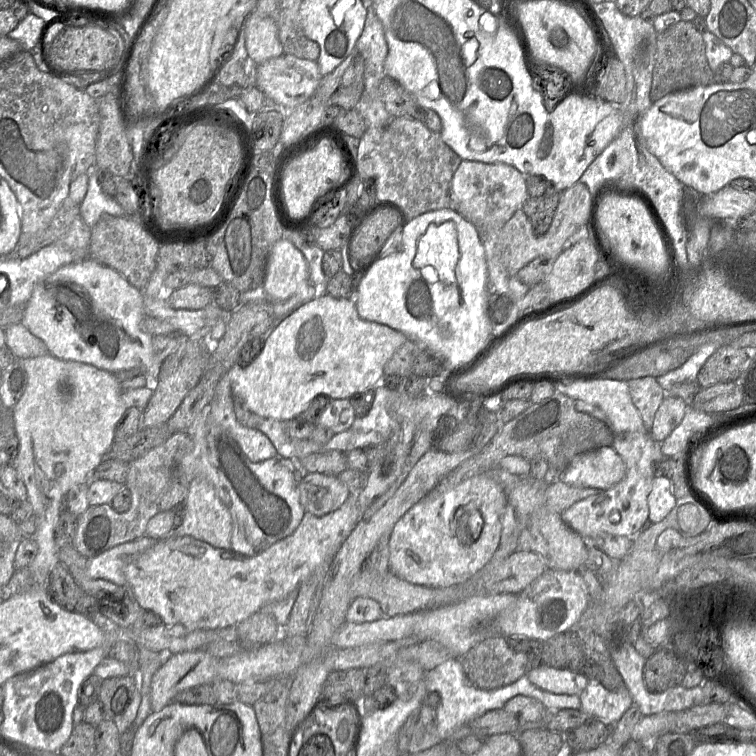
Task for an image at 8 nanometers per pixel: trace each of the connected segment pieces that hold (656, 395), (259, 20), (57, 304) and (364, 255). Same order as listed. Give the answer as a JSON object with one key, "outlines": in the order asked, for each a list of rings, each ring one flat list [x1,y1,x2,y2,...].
{"outlines":[[[653,377,637,378,629,380,627,383,632,402,649,432,655,414,665,398,665,391]],[[252,11,243,28,246,52,255,63,261,64,284,54,277,25,270,17]],[[92,258,60,267,39,283,25,306,21,323,45,343,50,354,67,362,90,365,108,373,140,370,146,377,146,386,155,390,161,363,156,361,152,348,153,337,141,329,145,318,143,292,132,286,115,270]],[[381,207,370,214,353,235,349,244,349,259,353,266,375,256,399,227,399,213]]]}

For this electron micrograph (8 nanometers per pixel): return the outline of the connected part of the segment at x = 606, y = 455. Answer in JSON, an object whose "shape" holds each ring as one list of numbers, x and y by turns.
{"shape":[[612,446,574,457,558,474,557,481,582,488,608,489,625,475,625,464]]}

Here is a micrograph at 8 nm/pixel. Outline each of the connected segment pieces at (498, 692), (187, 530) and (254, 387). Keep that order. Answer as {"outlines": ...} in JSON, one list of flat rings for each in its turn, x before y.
{"outlines":[[[459,659,448,660,441,663,433,670,427,671,425,674,425,683,428,693,437,692,441,698,438,706,435,708,438,720,439,740,448,740,456,729,469,724,489,711,503,709,507,702,515,696,527,696,528,692,537,693,538,687,534,686,526,676,519,678,512,684,498,689,479,689,471,684]],[[205,479,192,481,183,503,183,523,174,530,174,535,191,536,216,548,230,550,232,547,232,532,232,515,219,498,213,485]],[[324,294,322,296,317,296,314,299,302,304,301,306,299,306,293,313,291,313,287,318,285,318,282,321,277,321,277,324,272,328,271,332,268,334,264,347,262,349,262,351,260,352,260,354,248,365,246,366,240,366,238,364,235,364,229,371,229,373,227,374,228,376,228,380,230,382,230,386,231,386,231,392,233,395,233,405,234,405,234,399,239,399,241,400,243,403,245,403,245,405,248,407,248,409,250,409,252,412,256,413,259,416,262,417,266,417,266,418,272,418,275,420,280,420,283,422,286,421,290,421,291,419,298,417,302,414,302,412,310,405,310,403,313,401,314,398,316,398,319,395,324,395,327,396,329,399,343,399,343,398,348,398,350,399,353,395,358,394,358,393,362,393,364,391,374,391,376,388,378,388,381,385,385,385,385,372,384,372,384,368,386,363,388,362,388,360,392,357,392,355,394,354,394,352,403,344,405,344,407,341,409,341,409,339,407,338,407,336,405,334,403,334,402,332,396,331,386,325,377,323,377,322,371,322,371,321,367,321,362,319,359,316,359,313,357,311,356,308,356,303,354,301,354,299,349,299,349,298,334,298,329,294]]]}

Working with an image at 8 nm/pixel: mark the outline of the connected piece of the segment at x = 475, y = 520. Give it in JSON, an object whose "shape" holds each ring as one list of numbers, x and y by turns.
{"shape":[[473,475,453,488,432,490,414,504,394,525,389,539,389,568,398,577,426,589,445,589,466,582,494,556,502,532,501,516,507,496,492,476]]}

